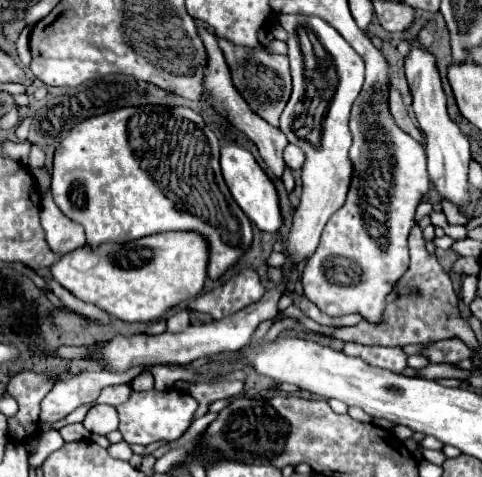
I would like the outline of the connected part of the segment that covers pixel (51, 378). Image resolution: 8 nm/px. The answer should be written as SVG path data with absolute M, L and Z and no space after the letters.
M22 369L14 373L6 385L6 391L18 401L20 409L14 417L8 417L8 439L24 443L40 431L40 401L54 387L56 375L36 373Z

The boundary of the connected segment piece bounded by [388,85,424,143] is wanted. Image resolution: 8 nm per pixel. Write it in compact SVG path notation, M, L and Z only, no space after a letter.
M390 85L390 97L388 97L388 109L390 109L390 113L392 113L392 117L394 117L394 121L396 121L396 125L404 131L404 133L408 133L412 139L416 139L418 143L424 143L424 135L422 135L422 131L412 123L412 119L408 117L408 111L406 111L406 107L404 107L404 103L402 103L402 97L400 97L400 93Z

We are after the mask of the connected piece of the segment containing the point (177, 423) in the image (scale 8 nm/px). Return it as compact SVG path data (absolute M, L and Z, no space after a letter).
M168 389L168 391L142 391L142 393L132 393L132 397L118 405L118 417L120 417L120 433L124 435L124 441L131 444L148 445L156 441L178 441L188 427L192 425L194 413L198 409L196 399L188 395L186 391L180 389Z

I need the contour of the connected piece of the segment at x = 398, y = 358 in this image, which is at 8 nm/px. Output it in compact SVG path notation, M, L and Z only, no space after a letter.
M344 345L344 353L358 357L364 363L380 369L406 369L406 355L400 347L366 347L366 345Z

